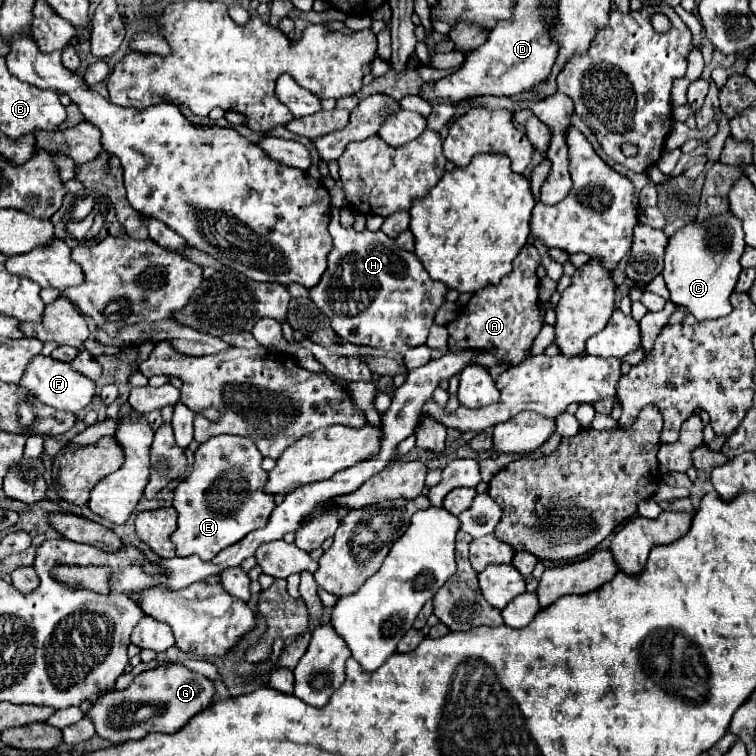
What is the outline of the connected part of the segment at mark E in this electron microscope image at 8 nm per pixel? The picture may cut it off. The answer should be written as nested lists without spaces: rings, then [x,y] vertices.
[[[214,436],[208,442],[200,444],[196,458],[194,458],[194,470],[186,480],[182,480],[174,492],[174,508],[178,512],[178,530],[170,536],[176,544],[176,556],[200,556],[202,560],[214,558],[220,550],[236,544],[242,540],[248,532],[266,526],[270,512],[274,510],[274,496],[266,494],[262,488],[266,484],[268,472],[260,468],[262,454],[254,446],[250,438],[244,436]]]

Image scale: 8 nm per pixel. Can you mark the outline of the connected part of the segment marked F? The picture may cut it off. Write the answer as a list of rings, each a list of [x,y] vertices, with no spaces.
[[[36,356],[30,362],[30,366],[26,368],[20,384],[24,388],[28,388],[40,402],[44,402],[52,408],[58,408],[58,410],[68,410],[72,414],[82,412],[92,402],[92,398],[96,396],[96,382],[94,380],[84,378],[70,364],[62,364],[50,356],[40,356],[40,358]]]

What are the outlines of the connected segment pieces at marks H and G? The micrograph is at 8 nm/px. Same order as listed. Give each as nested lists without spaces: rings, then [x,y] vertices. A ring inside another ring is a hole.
[[[338,218],[330,220],[330,234],[334,238],[334,250],[328,256],[328,268],[322,276],[322,280],[310,288],[312,302],[330,318],[332,330],[352,342],[352,344],[366,344],[374,348],[382,348],[386,352],[400,352],[404,354],[408,348],[422,346],[426,342],[428,330],[434,324],[436,310],[444,304],[444,296],[448,288],[442,282],[432,282],[418,258],[412,252],[406,252],[396,246],[394,240],[390,240],[382,230],[372,232],[356,232],[346,230],[340,226]]]
[[[180,664],[160,666],[160,668],[138,674],[128,688],[110,690],[104,696],[96,698],[92,702],[92,708],[84,716],[92,720],[96,734],[108,742],[120,744],[128,740],[142,740],[152,732],[174,734],[182,730],[182,726],[190,722],[190,718],[194,718],[198,712],[202,712],[212,702],[214,692],[216,692],[214,682],[202,674],[196,674]],[[140,706],[154,708],[154,714],[144,722],[136,718],[136,712]]]

